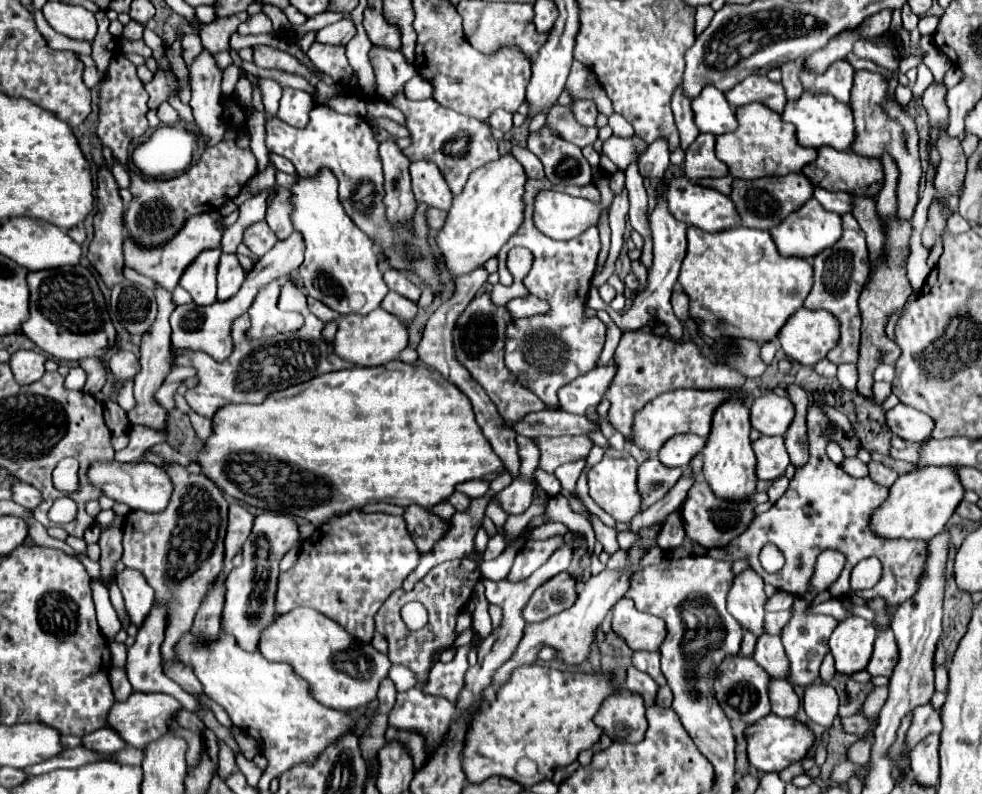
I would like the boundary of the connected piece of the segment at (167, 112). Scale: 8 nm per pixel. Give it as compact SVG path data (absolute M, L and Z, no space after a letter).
M164 102L164 104L158 108L158 118L160 118L162 124L172 126L174 122L178 122L178 112L174 112L168 102Z

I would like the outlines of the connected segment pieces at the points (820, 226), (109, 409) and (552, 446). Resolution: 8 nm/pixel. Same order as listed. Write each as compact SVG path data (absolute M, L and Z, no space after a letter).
M810 198L798 212L792 212L778 228L772 228L770 234L782 256L814 258L818 252L830 248L830 244L836 244L842 238L842 216L824 210L818 200Z
M107 402L103 415L105 423L114 437L127 432L129 426L127 413L116 402Z
M542 436L542 440L534 440L534 444L540 448L538 468L546 474L552 474L560 464L586 458L592 448L588 436Z

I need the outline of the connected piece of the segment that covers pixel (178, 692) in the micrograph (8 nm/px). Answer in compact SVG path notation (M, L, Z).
M152 606L150 614L146 616L146 620L138 628L136 642L128 648L128 662L126 662L128 680L130 680L132 688L138 690L138 692L164 692L164 694L170 694L170 696L178 698L184 704L186 710L190 710L192 714L196 714L198 712L198 700L192 694L188 694L186 690L182 690L174 680L170 680L162 672L160 646L164 642L164 630L166 630L166 608L164 606Z

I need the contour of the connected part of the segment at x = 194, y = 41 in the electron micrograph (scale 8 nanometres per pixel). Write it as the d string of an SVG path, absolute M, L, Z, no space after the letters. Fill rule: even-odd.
M188 34L182 38L182 56L184 56L184 62L190 66L192 60L202 52L202 42L200 42L200 36L198 34Z

